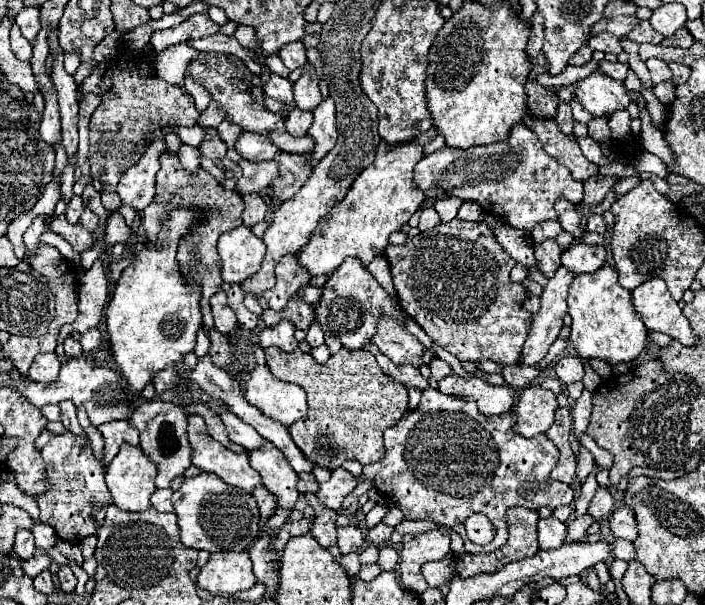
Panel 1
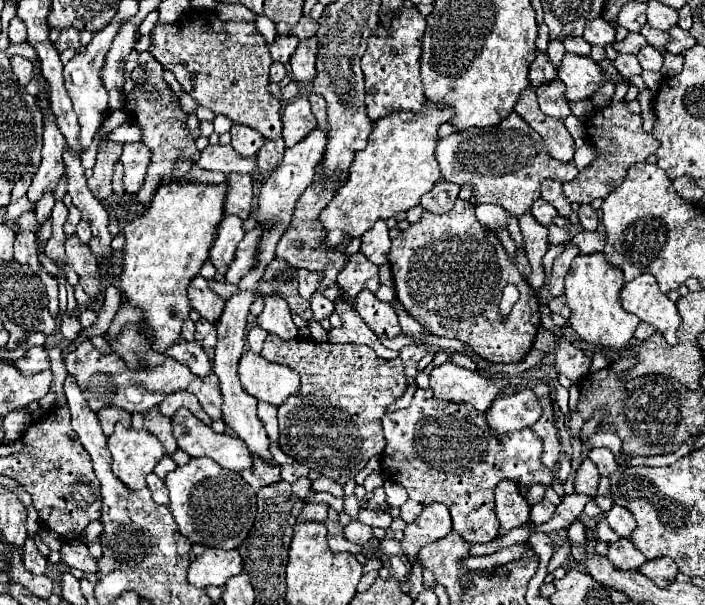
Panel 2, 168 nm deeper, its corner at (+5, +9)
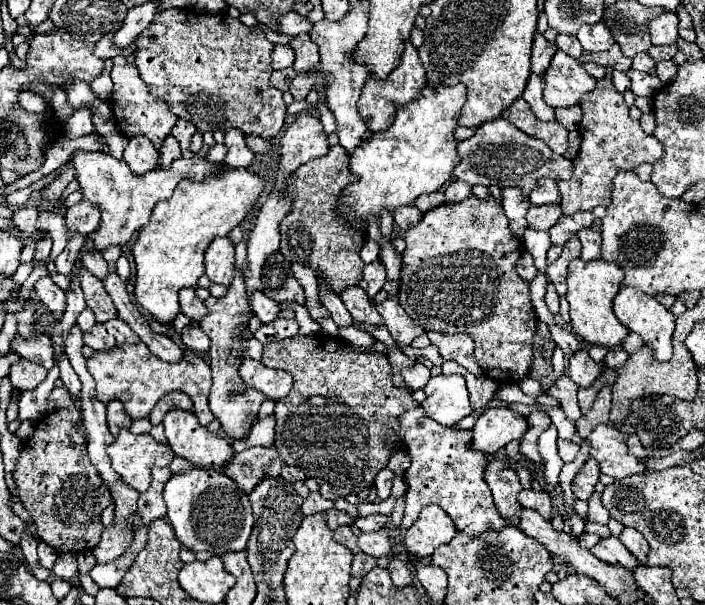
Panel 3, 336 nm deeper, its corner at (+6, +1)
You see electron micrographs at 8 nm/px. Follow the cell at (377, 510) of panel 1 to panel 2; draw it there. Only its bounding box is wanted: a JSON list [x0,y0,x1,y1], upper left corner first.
[364,487,388,511]

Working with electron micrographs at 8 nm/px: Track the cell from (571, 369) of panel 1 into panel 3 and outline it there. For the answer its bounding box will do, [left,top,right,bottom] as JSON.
[569,349,601,387]

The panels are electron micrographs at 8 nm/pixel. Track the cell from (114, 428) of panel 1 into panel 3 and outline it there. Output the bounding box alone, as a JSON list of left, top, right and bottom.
[107,399,131,437]

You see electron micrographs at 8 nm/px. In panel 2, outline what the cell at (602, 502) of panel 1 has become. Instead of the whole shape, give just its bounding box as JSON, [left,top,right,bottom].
[574,459,600,497]

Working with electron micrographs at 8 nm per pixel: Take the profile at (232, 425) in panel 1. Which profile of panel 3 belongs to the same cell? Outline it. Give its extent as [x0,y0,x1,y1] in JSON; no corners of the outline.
[87,343,213,425]

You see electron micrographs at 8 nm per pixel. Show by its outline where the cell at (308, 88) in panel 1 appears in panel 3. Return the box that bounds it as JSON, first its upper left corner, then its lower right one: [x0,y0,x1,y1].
[291,33,319,73]

